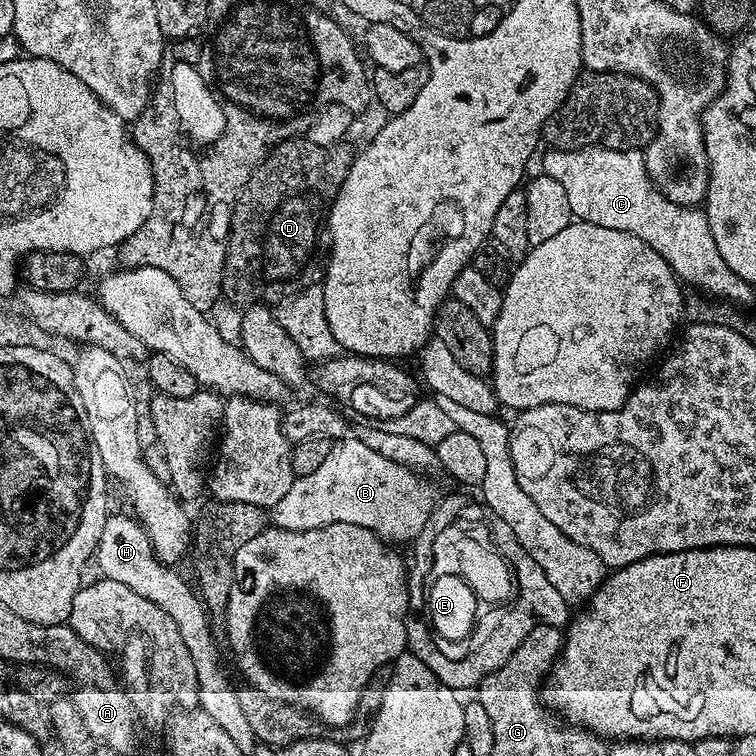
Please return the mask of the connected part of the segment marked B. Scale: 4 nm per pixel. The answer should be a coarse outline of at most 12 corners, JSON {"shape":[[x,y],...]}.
{"shape":[[353,438],[270,510],[299,532],[353,524],[396,546],[428,521],[404,466]]}

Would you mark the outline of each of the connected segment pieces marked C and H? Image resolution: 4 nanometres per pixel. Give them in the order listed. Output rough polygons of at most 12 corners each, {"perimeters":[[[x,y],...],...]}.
{"perimeters":[[[554,148],[543,175],[577,221],[622,230],[685,285],[751,302],[707,215],[644,180],[640,156]],[[110,514],[94,564],[174,618],[198,707],[257,743],[220,665],[203,600],[157,558],[140,521]]]}

